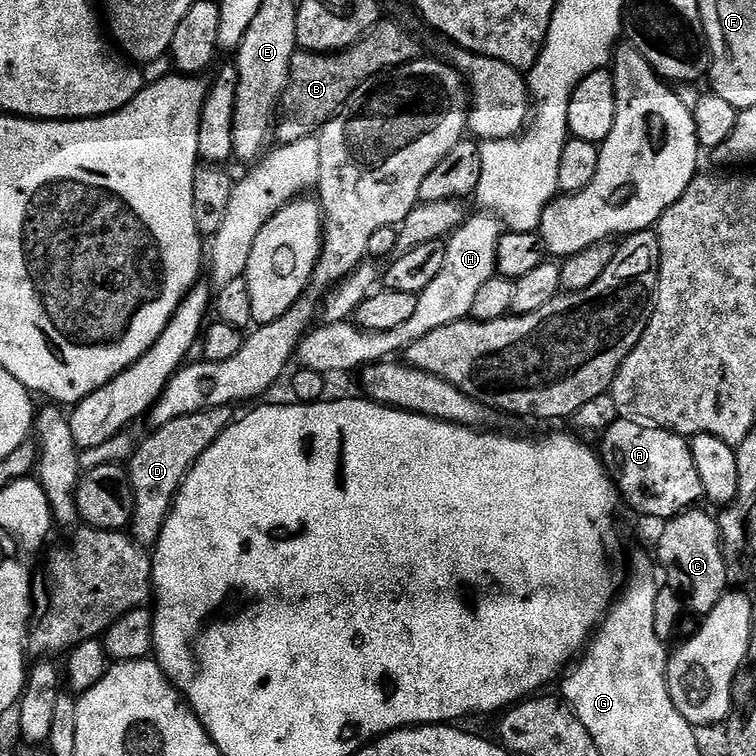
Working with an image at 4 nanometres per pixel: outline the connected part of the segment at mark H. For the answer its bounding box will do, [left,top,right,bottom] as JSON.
[295,214,502,374]

